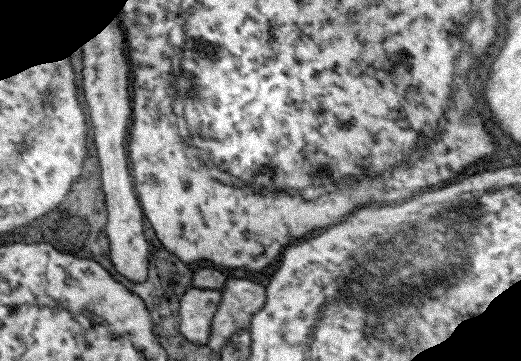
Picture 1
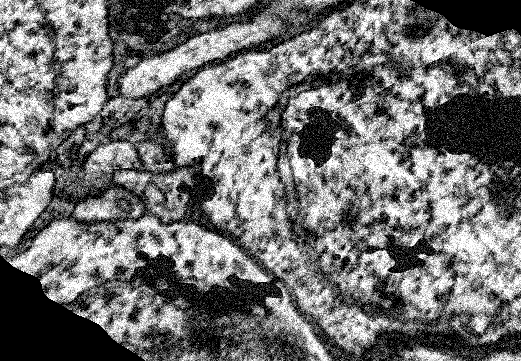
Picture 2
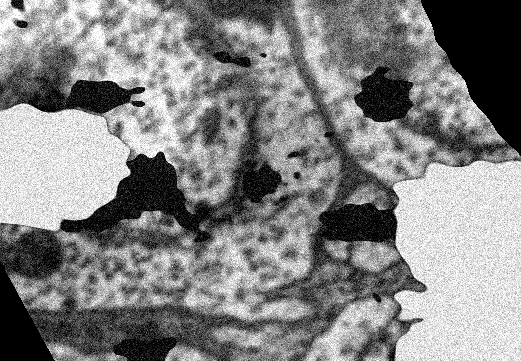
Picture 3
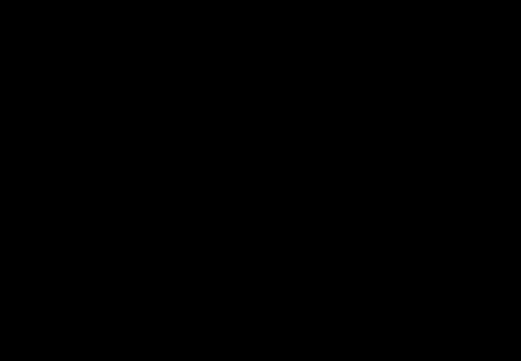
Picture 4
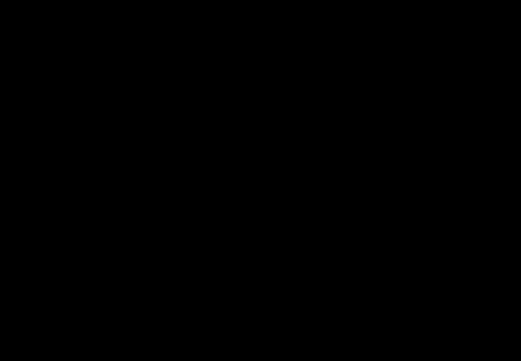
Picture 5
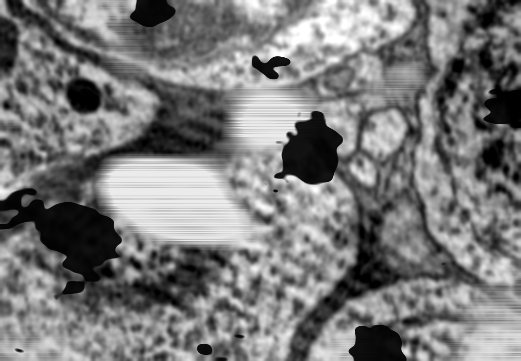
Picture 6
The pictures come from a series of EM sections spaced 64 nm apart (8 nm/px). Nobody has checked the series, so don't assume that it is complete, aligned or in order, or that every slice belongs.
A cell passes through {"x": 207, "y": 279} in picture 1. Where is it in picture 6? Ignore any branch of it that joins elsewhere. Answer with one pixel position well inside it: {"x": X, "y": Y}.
{"x": 364, "y": 169}

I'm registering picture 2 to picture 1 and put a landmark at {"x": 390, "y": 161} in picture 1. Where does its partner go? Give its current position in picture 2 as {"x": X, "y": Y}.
{"x": 331, "y": 289}

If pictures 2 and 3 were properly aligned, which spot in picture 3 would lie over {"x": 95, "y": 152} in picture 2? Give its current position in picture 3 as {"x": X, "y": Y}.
{"x": 386, "y": 266}

